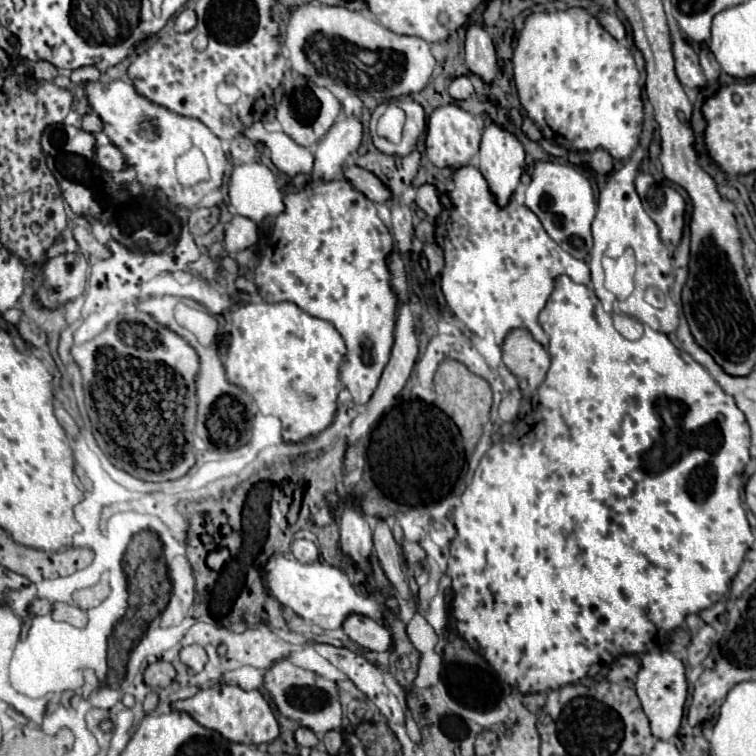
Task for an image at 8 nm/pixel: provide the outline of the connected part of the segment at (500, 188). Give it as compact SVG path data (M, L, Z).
M488 123L484 127L484 135L482 135L482 143L480 143L478 171L482 173L482 177L486 177L486 183L490 185L490 193L494 193L494 199L498 201L498 205L506 205L506 201L510 201L510 197L518 189L524 167L526 167L526 163L524 163L522 143L512 133L502 129L500 125Z

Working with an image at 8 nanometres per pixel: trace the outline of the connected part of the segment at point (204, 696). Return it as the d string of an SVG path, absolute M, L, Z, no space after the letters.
M218 685L212 689L202 689L190 699L170 703L170 707L190 713L200 725L218 731L224 739L234 743L260 745L270 743L280 735L278 721L268 703L264 701L264 697L258 691L244 691L238 685Z

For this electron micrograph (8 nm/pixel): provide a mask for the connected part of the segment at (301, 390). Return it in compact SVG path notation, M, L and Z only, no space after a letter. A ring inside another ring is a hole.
M252 301L232 313L224 367L228 381L246 389L264 415L280 417L286 441L302 441L326 429L334 419L344 353L346 345L328 321L310 317L288 301Z

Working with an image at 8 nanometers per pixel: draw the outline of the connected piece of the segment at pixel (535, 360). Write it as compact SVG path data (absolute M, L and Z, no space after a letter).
M514 329L502 343L502 361L512 375L526 379L530 389L536 389L550 367L550 357L544 345L534 341L526 329Z

